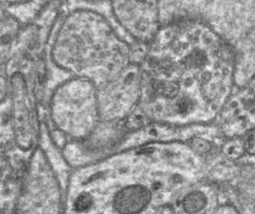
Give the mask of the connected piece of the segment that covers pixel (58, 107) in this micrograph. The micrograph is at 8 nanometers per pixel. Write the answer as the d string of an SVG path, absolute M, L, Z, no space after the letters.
M74 77L54 91L49 111L69 139L84 140L99 121L96 87L88 79Z

